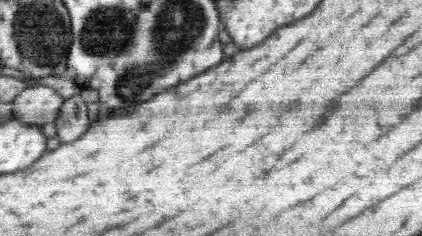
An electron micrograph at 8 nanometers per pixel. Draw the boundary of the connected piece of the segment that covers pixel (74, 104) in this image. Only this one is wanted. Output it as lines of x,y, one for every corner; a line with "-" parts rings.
77,92
61,105
55,120
57,136
62,142
72,142
81,137
92,123
87,116
87,104

